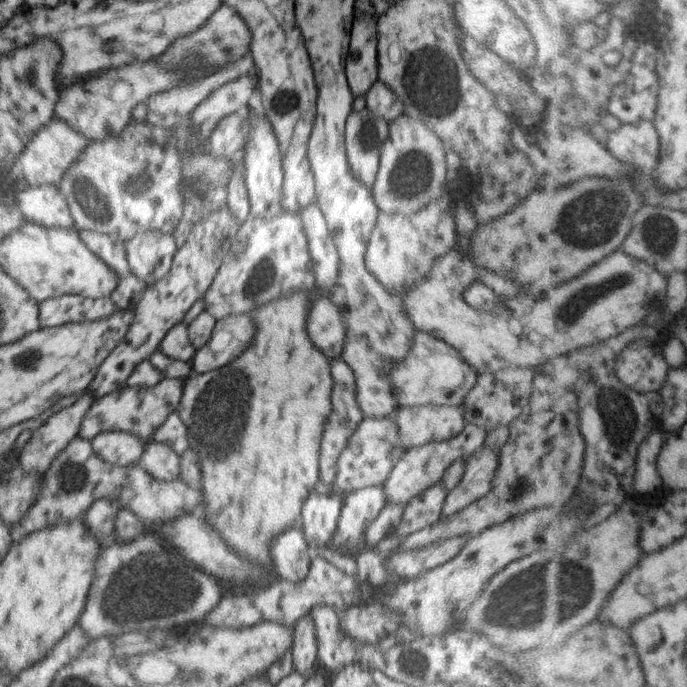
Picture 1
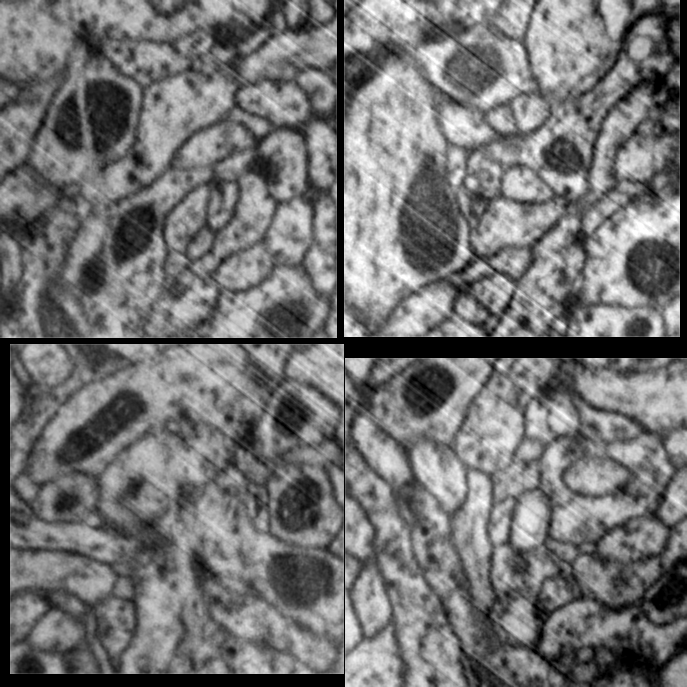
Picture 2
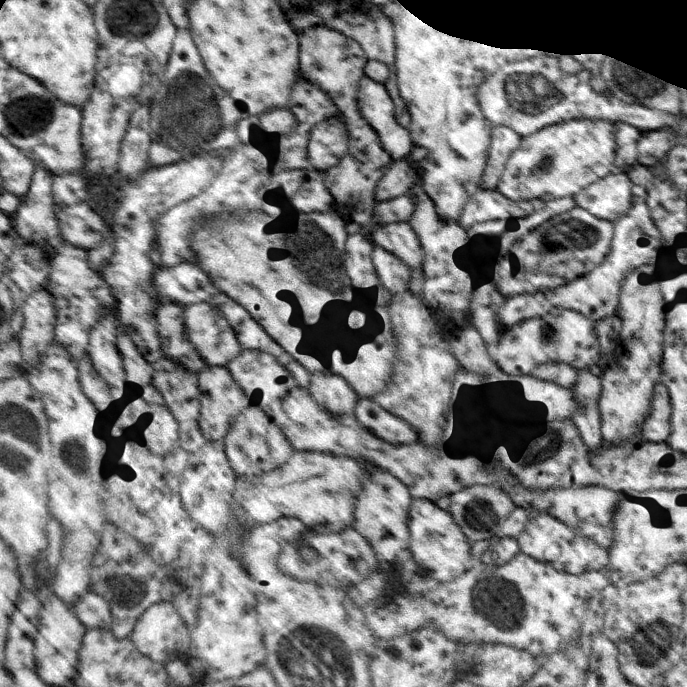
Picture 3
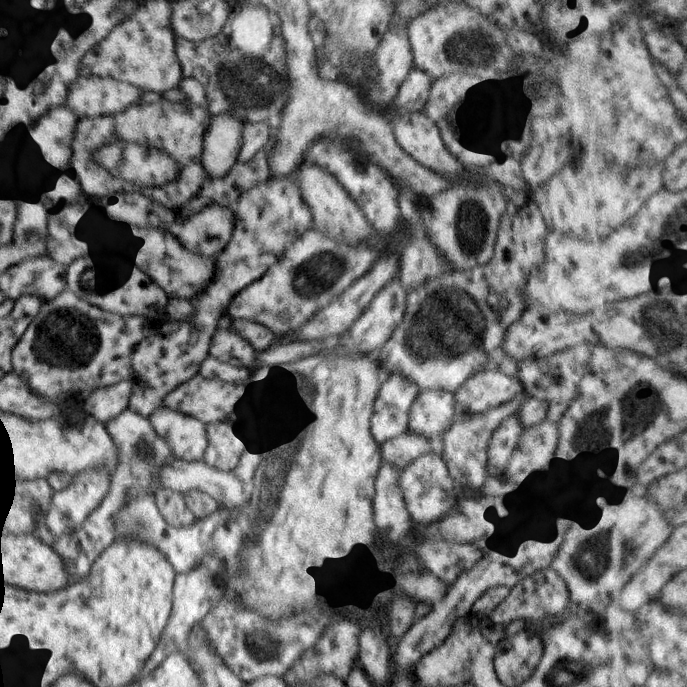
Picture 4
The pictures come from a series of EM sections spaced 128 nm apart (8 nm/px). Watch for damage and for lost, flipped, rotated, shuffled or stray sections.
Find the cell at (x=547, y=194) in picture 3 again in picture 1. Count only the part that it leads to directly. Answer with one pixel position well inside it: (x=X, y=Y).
(x=52, y=264)

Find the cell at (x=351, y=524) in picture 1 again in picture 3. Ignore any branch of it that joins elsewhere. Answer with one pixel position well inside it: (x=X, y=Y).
(x=172, y=339)

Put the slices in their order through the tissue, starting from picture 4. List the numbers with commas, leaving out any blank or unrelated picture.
4, 2, 1, 3

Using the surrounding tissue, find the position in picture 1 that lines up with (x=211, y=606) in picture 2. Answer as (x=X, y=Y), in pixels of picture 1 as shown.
(x=530, y=91)

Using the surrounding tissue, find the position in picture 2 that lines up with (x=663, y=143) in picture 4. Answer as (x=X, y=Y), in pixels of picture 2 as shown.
(x=101, y=516)

